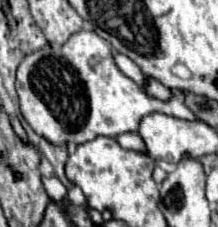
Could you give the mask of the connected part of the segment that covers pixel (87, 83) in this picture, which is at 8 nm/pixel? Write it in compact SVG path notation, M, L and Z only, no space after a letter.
M90 30L72 34L60 54L52 48L36 50L28 54L18 66L16 90L20 98L20 110L30 128L56 146L84 144L96 136L120 136L124 132L136 132L142 116L150 112L162 112L184 120L196 116L184 106L184 92L176 90L172 100L162 102L148 98L142 88L124 76L112 58L112 46Z

